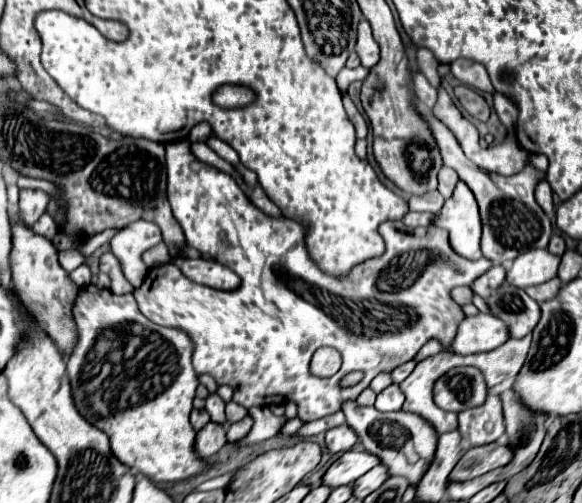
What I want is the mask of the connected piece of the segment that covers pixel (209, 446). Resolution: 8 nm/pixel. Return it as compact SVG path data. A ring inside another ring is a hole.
M210 421L206 427L202 427L196 433L196 453L202 459L214 455L224 445L226 445L226 427L224 425L218 425L218 423Z

